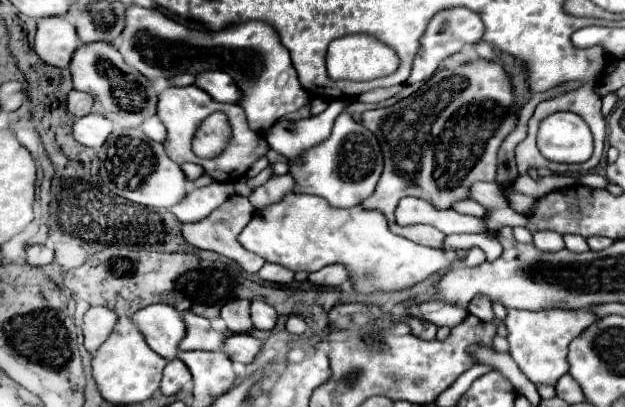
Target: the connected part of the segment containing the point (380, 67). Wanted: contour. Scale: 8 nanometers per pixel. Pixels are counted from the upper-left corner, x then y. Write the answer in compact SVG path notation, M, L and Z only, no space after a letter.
M348 35L330 43L326 67L328 67L328 77L332 80L367 81L394 73L398 67L398 57L390 47L372 39L370 35Z

